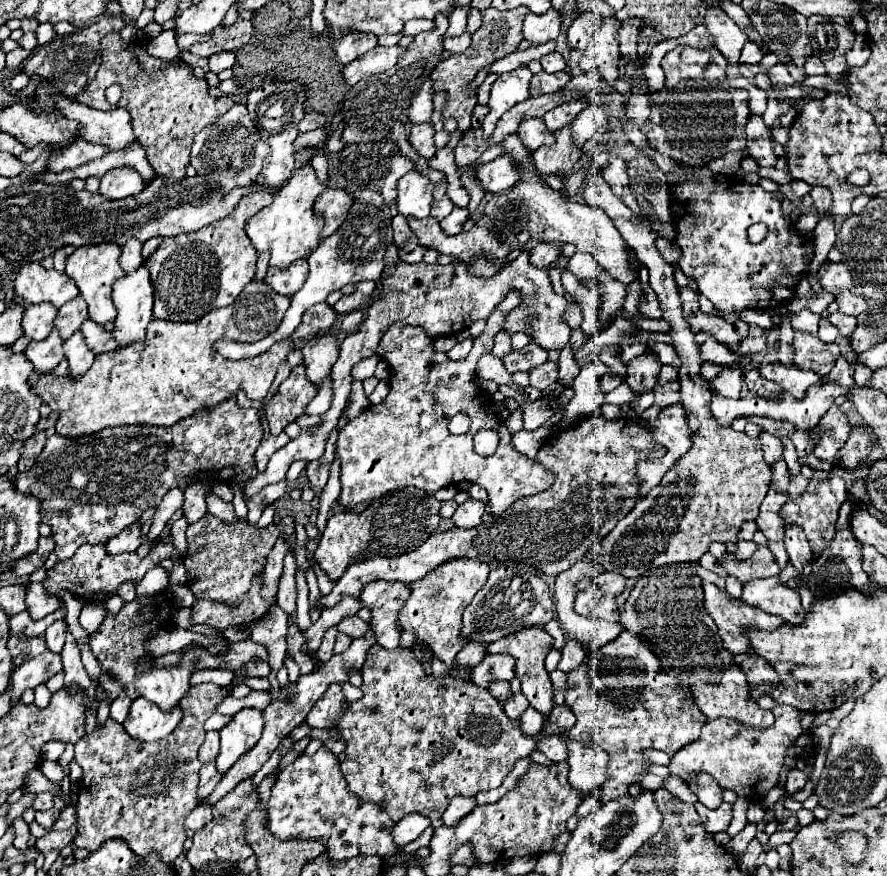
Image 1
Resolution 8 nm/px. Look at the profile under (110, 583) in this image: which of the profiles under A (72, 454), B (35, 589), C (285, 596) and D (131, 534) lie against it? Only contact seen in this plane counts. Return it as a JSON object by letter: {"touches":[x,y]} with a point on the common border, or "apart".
{"A":{"touches":[77,549]},"B":{"touches":[47,593]},"C":"apart","D":{"touches":[117,553]}}

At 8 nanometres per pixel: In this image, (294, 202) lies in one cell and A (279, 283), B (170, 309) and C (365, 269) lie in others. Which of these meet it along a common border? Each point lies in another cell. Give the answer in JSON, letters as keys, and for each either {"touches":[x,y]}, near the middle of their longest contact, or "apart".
{"A":{"touches":[287,266]},"B":{"touches":[250,218]},"C":{"touches":[314,250]}}

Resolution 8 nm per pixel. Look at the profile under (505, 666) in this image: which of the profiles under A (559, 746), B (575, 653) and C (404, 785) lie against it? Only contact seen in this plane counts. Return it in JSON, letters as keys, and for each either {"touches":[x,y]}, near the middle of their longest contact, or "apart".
{"A":"apart","B":"apart","C":{"touches":[477,685]}}

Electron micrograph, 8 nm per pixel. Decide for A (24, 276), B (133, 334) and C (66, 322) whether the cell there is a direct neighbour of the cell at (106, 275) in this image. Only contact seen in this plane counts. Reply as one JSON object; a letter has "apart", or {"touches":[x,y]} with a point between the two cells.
{"A":{"touches":[73,280]},"B":{"touches":[111,295]},"C":{"touches":[86,304]}}

